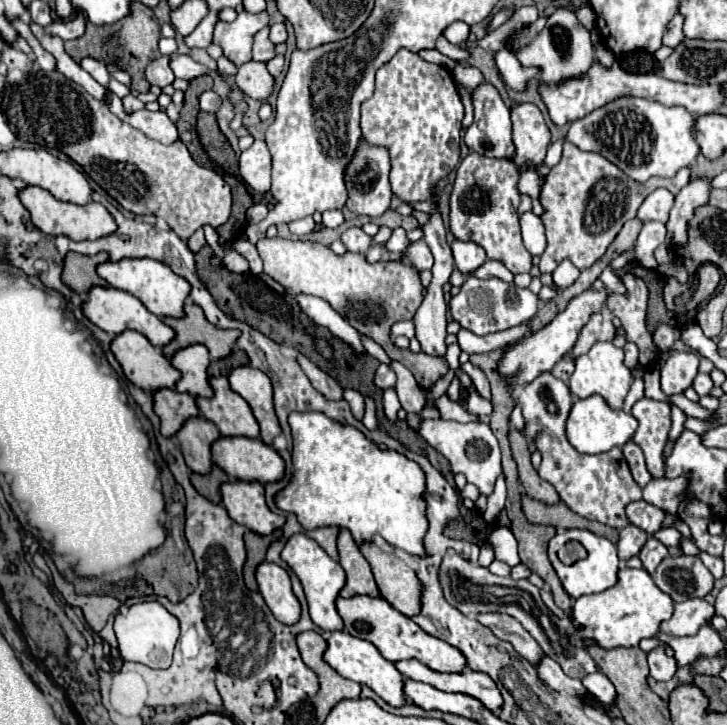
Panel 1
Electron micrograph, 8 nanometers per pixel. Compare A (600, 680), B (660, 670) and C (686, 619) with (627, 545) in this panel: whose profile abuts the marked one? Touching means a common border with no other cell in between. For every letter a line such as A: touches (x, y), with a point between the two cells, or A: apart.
A: apart
B: apart
C: apart

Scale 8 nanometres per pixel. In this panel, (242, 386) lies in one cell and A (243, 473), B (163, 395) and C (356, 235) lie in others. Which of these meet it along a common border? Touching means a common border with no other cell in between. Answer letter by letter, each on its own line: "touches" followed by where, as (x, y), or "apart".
A: touches (263, 442)
B: apart
C: apart

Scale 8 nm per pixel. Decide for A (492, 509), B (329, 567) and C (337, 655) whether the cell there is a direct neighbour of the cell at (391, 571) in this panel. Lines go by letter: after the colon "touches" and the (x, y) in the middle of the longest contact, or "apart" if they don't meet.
A: apart
B: apart
C: apart

